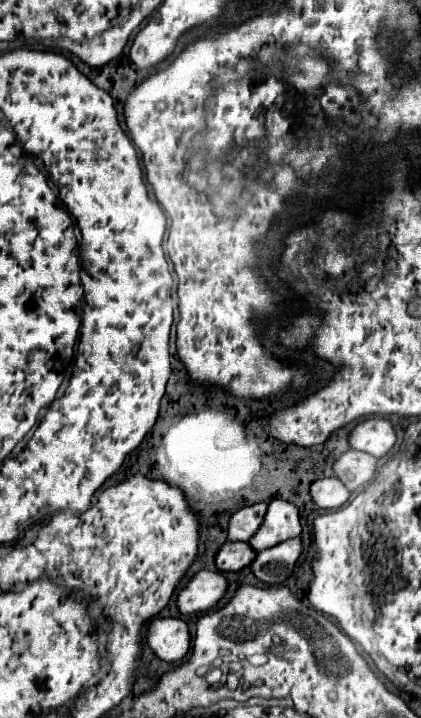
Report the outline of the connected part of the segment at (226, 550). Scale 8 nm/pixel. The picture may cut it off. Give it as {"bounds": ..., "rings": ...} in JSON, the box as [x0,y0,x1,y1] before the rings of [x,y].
{"bounds":[217,542,257,572],"rings":[[[227,542],[217,554],[217,570],[221,572],[239,572],[253,564],[257,552],[245,542]]]}

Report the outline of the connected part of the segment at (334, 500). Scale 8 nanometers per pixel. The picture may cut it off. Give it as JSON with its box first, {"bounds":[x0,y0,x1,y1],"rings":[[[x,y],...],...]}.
{"bounds":[311,478,351,508],"rings":[[[321,478],[311,484],[311,494],[317,504],[317,508],[341,508],[351,492],[339,478]]]}

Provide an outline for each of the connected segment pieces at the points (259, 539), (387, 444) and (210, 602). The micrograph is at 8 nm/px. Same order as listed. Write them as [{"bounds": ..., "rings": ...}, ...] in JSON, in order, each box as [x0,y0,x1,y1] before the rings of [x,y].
[{"bounds":[249,500,301,552],"rings":[[[273,500],[269,504],[269,512],[265,514],[265,524],[257,530],[257,536],[249,540],[249,544],[261,552],[267,548],[273,548],[289,538],[295,538],[301,534],[301,520],[299,520],[299,508],[287,500]]]},{"bounds":[349,418,397,458],"rings":[[[369,418],[355,426],[349,436],[351,448],[365,450],[377,458],[385,458],[397,442],[397,434],[389,420],[385,418]]]},{"bounds":[177,570,229,614],"rings":[[[201,570],[197,572],[185,588],[179,590],[177,606],[181,614],[197,614],[211,610],[227,592],[229,580],[219,572]]]}]

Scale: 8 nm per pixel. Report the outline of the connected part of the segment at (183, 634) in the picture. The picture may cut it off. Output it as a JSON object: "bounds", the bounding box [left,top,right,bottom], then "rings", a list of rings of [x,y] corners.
{"bounds":[147,618,191,662],"rings":[[[155,618],[147,632],[147,644],[167,662],[179,662],[191,648],[189,626],[179,618]]]}

